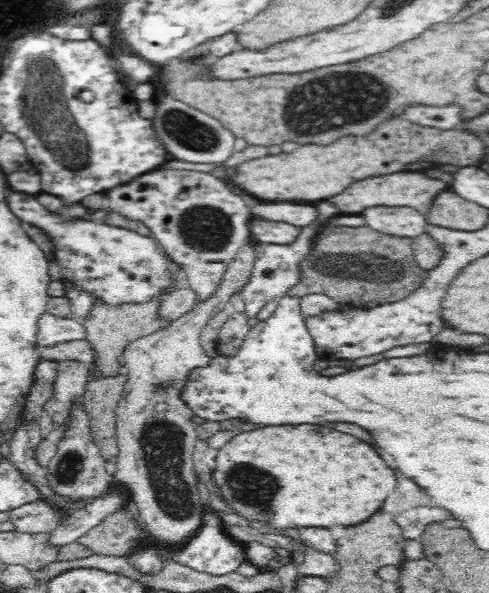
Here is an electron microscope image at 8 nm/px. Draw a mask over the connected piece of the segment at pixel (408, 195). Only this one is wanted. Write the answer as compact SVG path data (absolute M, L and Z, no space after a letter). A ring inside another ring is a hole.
M397 172L395 174L381 176L381 178L367 178L361 182L353 182L349 188L345 188L339 196L333 196L331 202L339 206L341 212L361 212L361 208L367 208L369 204L383 204L389 206L401 206L415 208L421 214L427 214L431 208L433 198L445 188L445 182L441 178L429 177L427 172Z

